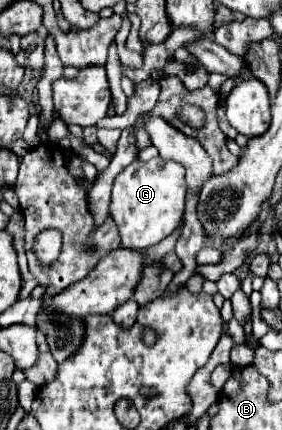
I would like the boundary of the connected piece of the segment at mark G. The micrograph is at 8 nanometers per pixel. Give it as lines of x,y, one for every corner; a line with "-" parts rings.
162,157
150,161
132,161
116,179
112,187
110,215
118,227
122,247
146,251
168,237
184,215
184,167

